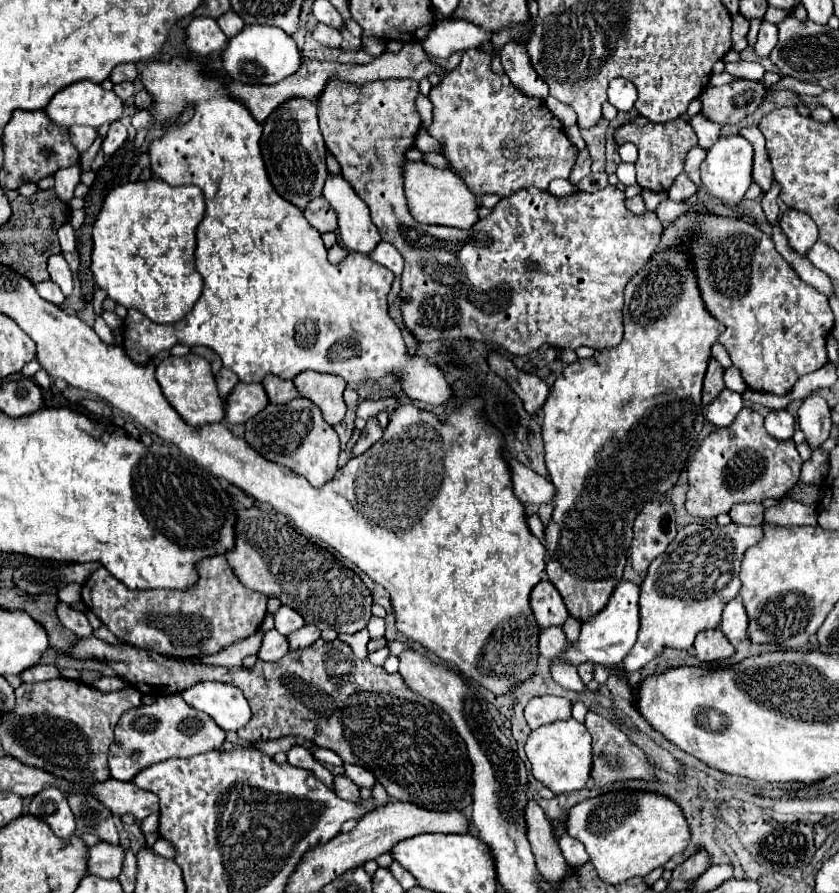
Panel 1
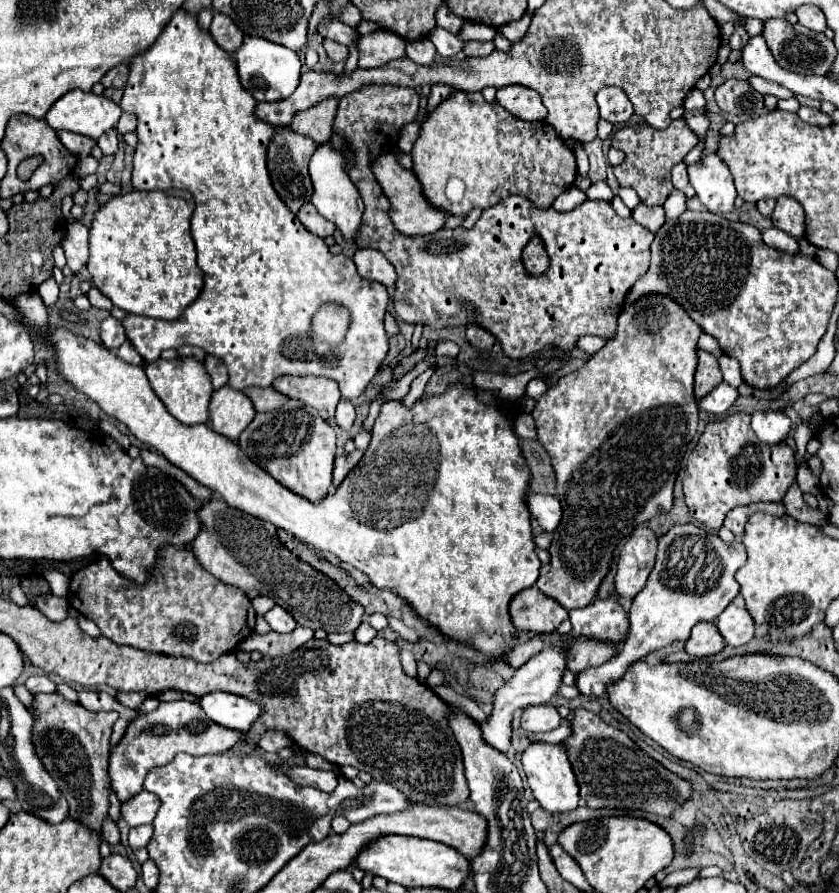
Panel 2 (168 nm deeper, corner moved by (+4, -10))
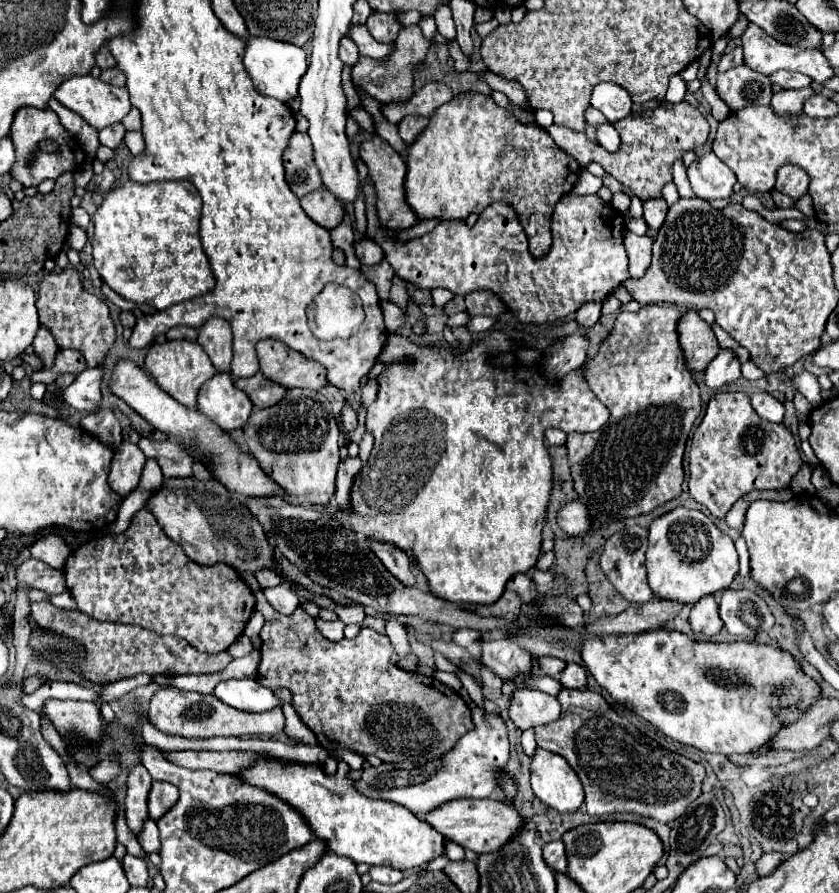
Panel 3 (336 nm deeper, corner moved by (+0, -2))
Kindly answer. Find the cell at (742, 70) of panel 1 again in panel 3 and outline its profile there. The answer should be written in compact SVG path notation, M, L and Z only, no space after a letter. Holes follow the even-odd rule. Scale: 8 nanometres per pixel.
M777 71L769 79L771 83L777 83L783 89L799 89L799 87L809 87L813 83L813 79L795 71Z

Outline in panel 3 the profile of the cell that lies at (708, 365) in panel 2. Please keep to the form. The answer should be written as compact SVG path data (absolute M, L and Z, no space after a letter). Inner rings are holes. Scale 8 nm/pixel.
M685 309L683 319L677 323L677 335L689 371L703 371L719 351L719 343L711 327L699 317L697 311Z

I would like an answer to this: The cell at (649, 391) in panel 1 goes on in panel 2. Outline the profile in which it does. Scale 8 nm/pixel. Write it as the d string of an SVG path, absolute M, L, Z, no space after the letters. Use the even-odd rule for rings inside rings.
M643 295L643 299L623 307L617 337L589 357L581 369L561 377L547 389L531 413L537 423L537 439L551 457L557 497L563 507L563 519L553 531L549 547L551 569L535 585L567 611L591 605L611 569L617 545L637 525L651 521L673 505L673 483L699 423L693 375L699 361L697 341L701 333L703 329L669 295Z

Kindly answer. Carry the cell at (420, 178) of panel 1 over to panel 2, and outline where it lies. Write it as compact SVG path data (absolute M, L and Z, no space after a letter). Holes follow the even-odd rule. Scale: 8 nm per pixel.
M387 153L383 157L379 157L375 163L371 163L371 169L383 189L383 193L387 195L387 199L391 201L391 211L389 211L389 217L393 221L393 225L397 227L397 231L401 231L403 235L427 235L427 233L435 233L439 229L445 227L445 221L447 221L447 213L445 211L439 211L437 207L431 207L431 203L427 203L427 197L423 195L423 187L417 179L417 175L409 169L403 169L395 155Z

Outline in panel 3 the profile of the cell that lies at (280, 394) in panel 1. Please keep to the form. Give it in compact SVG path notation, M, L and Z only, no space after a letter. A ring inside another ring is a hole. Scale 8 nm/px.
M257 371L253 377L245 377L245 379L237 379L235 385L247 393L247 397L251 399L251 403L257 409L265 409L265 407L273 407L275 403L279 403L283 399L283 395L287 393L287 389L279 383L269 381L261 371Z

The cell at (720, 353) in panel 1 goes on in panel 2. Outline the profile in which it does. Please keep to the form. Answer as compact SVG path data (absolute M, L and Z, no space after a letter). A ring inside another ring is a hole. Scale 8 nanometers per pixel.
M705 333L699 337L699 349L715 355L717 359L723 355L723 351L721 351L721 347L715 343L715 339L711 339L711 335L705 335Z

